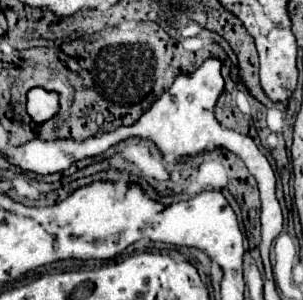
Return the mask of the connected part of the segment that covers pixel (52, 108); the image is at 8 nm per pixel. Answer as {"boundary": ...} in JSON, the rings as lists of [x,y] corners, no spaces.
{"boundary":[[[33,87],[29,91],[27,113],[35,123],[45,123],[59,113],[59,93],[47,91],[43,87]]]}

